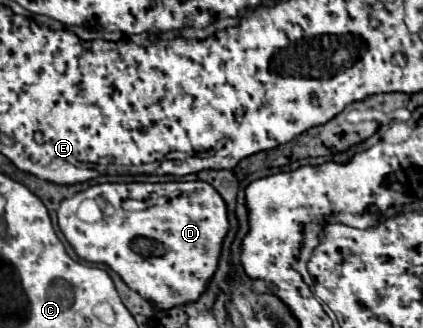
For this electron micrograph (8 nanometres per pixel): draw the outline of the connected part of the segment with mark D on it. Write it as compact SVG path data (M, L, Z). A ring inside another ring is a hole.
M202 180L156 184L106 182L62 200L58 226L80 258L110 266L132 290L164 310L194 302L204 292L218 264L228 218L220 194ZM86 198L114 206L114 214L104 216L96 224L78 220L76 208Z

